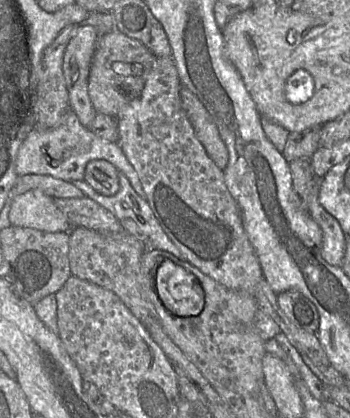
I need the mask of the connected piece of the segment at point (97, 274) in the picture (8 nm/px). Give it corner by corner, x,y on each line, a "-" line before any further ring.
72,227
69,240
71,274
113,292
145,327
160,323
152,304
141,293
141,258
144,250
116,241
105,233
86,227

